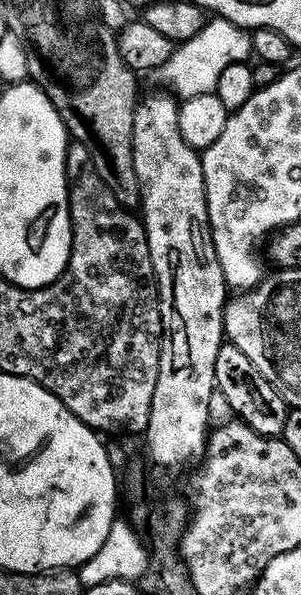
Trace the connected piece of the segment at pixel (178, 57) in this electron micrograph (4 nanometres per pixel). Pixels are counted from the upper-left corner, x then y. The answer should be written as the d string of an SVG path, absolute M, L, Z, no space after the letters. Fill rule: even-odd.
M218 16L206 21L195 37L182 41L176 48L162 64L159 78L182 99L212 93L221 72L231 63L246 61L252 53L250 33Z

